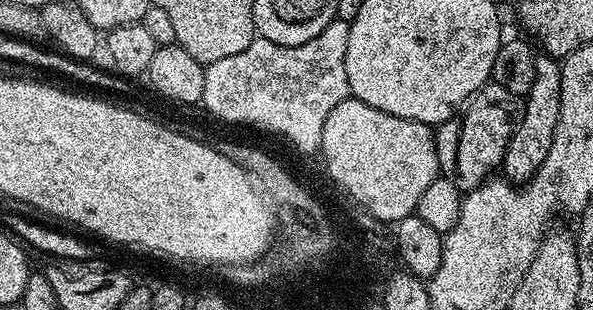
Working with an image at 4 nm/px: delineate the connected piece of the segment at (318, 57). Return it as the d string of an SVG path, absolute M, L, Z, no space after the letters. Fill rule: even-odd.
M334 20L319 32L307 44L284 46L271 40L254 37L243 52L235 52L235 56L227 56L227 60L215 60L205 66L203 80L203 96L201 102L217 118L225 124L241 126L258 126L261 130L270 130L289 142L294 142L301 150L320 151L323 124L327 124L327 116L331 116L331 108L343 99L350 97L347 84L347 36L349 23Z

